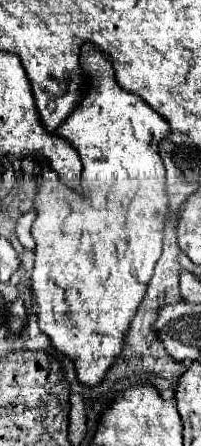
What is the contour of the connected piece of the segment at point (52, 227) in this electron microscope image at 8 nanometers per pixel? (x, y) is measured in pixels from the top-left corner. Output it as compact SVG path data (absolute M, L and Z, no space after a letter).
M88 43L88 45L82 45L82 69L84 73L88 75L88 83L90 83L90 93L86 95L86 99L70 113L70 117L56 129L56 133L64 139L68 139L74 149L80 153L80 159L82 159L82 165L84 165L84 171L82 171L82 195L68 189L62 181L56 181L56 173L50 169L50 167L42 167L42 173L40 173L40 187L38 187L38 193L36 193L36 221L32 225L32 237L36 241L36 263L34 263L34 271L32 271L32 291L34 291L34 299L38 303L38 323L40 323L40 329L42 333L48 335L52 347L56 351L60 351L62 355L70 357L72 363L74 363L74 369L76 369L76 377L78 381L84 385L84 387L96 387L102 383L102 379L106 377L106 371L120 359L120 353L122 353L122 347L124 347L124 339L126 339L126 333L130 329L130 321L134 319L134 313L138 311L138 305L146 293L146 285L154 273L154 265L162 253L162 225L164 225L164 219L166 213L168 213L168 199L166 199L166 191L164 191L164 163L162 159L158 157L158 143L162 137L168 135L168 123L164 121L164 117L160 117L154 109L150 109L150 105L146 105L146 101L142 101L138 95L134 93L126 93L118 87L116 79L114 79L114 69L108 61L108 57L104 57L102 53L98 53L98 49Z

